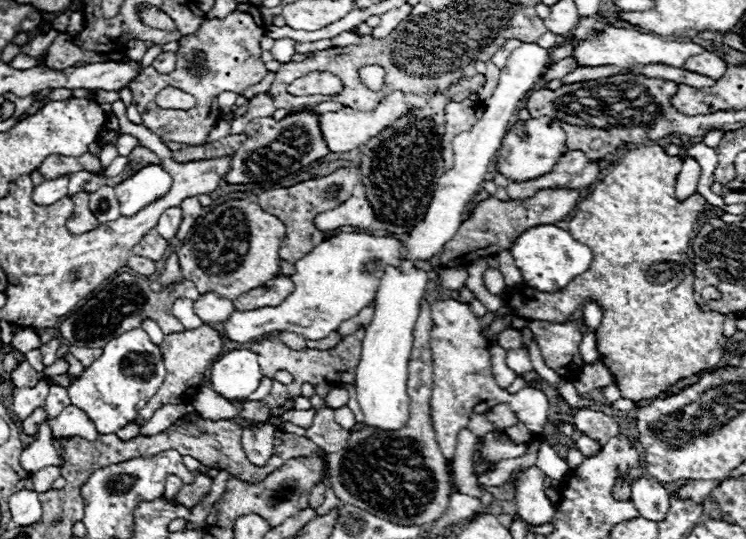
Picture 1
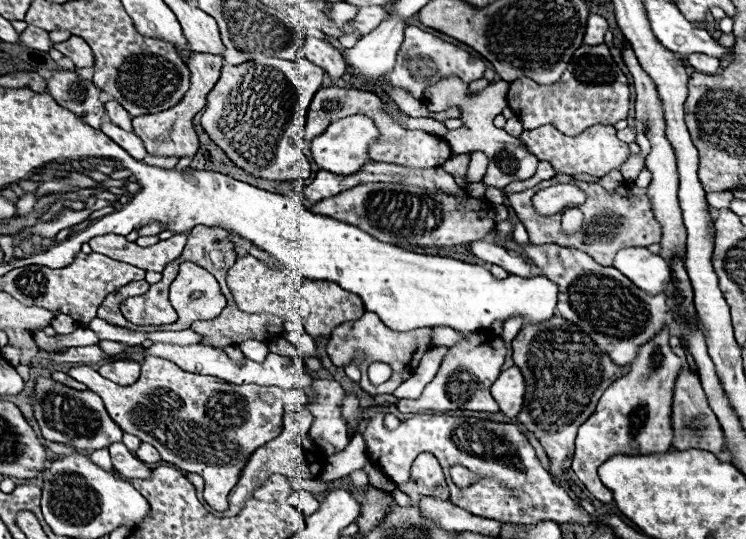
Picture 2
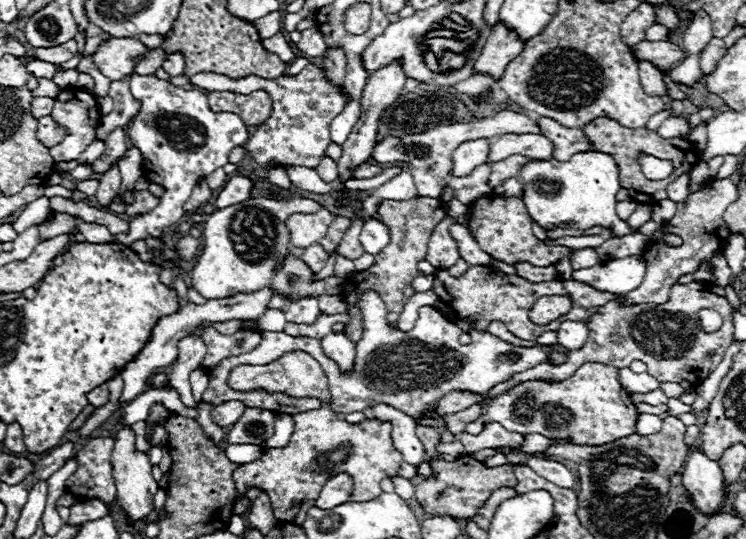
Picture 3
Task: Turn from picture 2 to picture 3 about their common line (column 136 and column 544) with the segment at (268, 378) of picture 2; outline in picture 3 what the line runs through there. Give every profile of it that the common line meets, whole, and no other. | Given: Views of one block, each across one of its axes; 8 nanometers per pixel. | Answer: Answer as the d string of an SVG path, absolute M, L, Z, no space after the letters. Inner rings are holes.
M366 292L360 302L362 310L362 338L356 342L356 358L354 358L354 370L342 372L334 360L328 358L322 352L321 340L306 336L288 336L284 332L262 332L260 344L246 354L224 358L220 364L216 364L210 370L210 386L202 394L202 402L208 402L212 406L240 400L246 408L264 408L274 414L300 414L306 410L320 408L320 402L306 402L304 400L292 400L290 396L274 396L264 392L232 392L228 388L228 374L240 364L270 364L284 356L286 352L302 350L316 358L320 366L326 372L330 394L332 394L332 410L340 414L350 412L364 412L366 408L374 408L376 404L388 404L404 414L408 414L414 420L420 418L442 418L436 414L436 404L442 396L446 396L452 390L468 390L474 394L486 394L490 388L494 388L500 382L506 382L518 372L530 370L536 364L546 362L546 352L542 346L522 348L512 346L504 342L502 338L480 332L470 328L470 344L460 344L462 330L446 320L436 308L422 306L418 312L418 320L410 332L402 332L386 322L386 308L384 302L376 292Z

